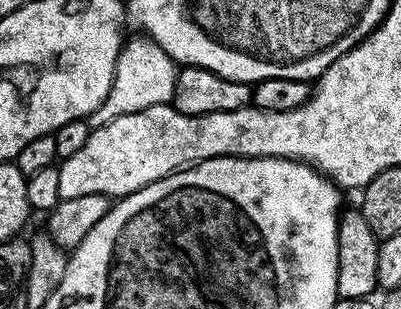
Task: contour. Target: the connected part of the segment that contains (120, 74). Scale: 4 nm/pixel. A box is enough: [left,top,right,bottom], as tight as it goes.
[87,37,178,127]

